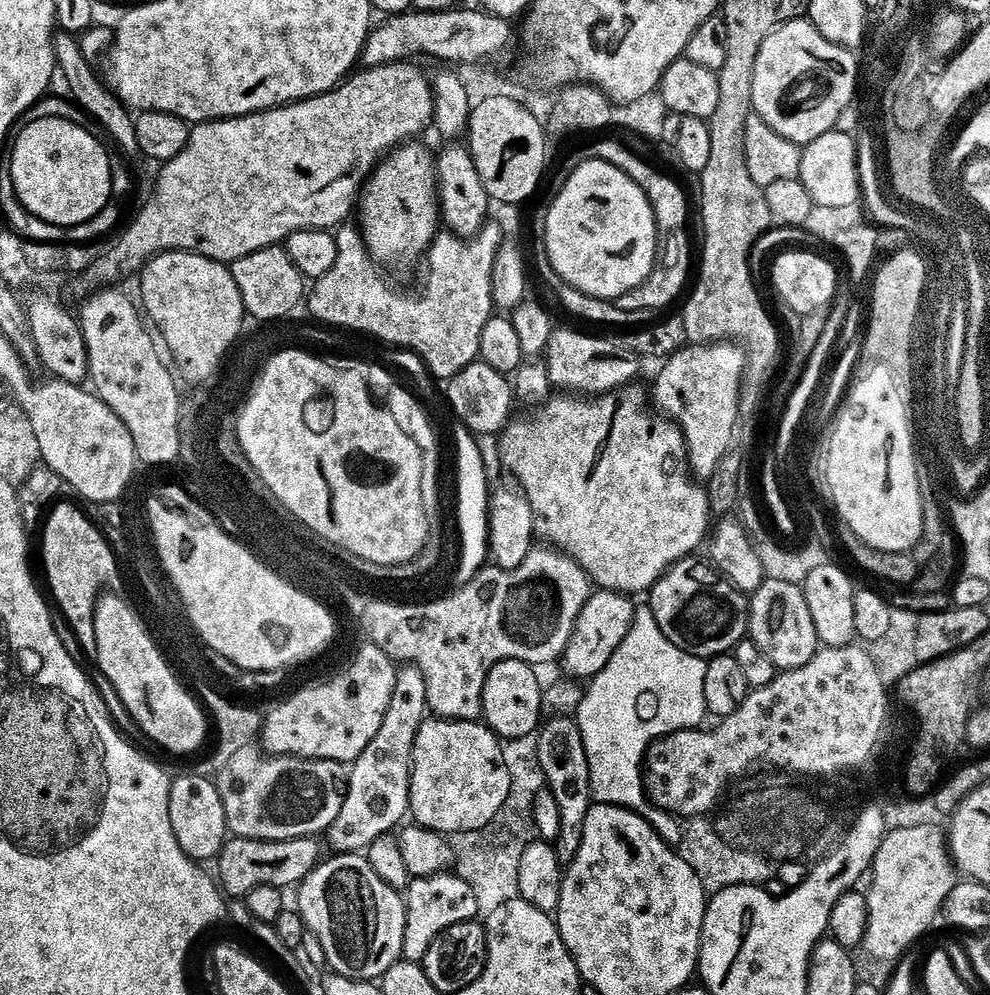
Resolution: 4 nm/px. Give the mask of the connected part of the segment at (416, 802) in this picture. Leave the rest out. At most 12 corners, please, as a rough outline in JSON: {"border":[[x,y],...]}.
{"border":[[427,717],[409,792],[419,827],[489,829],[511,793],[481,721]]}

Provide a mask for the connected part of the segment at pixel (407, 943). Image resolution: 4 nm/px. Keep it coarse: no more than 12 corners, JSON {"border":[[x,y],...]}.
{"border":[[459,874],[421,876],[406,889],[403,959],[421,963],[430,942],[477,919]]}

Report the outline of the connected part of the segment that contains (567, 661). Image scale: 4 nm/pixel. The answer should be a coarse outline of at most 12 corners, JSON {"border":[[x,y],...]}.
{"border":[[593,591],[562,657],[589,681],[614,658],[636,617],[623,592]]}

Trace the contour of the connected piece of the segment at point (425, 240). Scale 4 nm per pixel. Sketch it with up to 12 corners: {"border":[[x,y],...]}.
{"border":[[392,149],[358,227],[377,265],[408,268],[438,235],[436,162]]}

